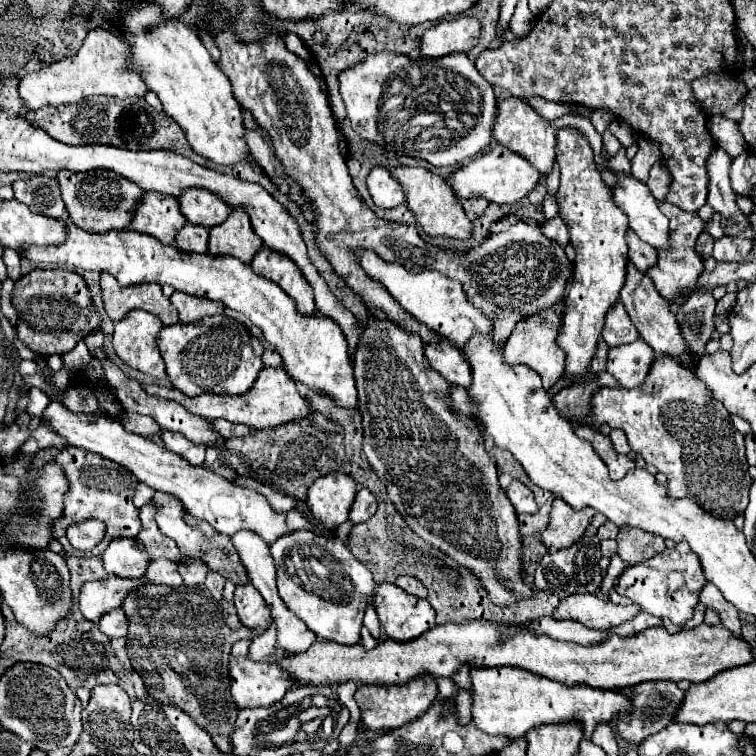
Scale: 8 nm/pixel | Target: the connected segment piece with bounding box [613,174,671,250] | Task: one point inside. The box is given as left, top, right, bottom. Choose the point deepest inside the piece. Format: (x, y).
(645, 219)

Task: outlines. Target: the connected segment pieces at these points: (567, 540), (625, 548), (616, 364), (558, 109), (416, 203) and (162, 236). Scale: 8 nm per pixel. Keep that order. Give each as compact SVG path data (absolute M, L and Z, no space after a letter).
M555 498L549 526L543 532L545 546L551 550L569 548L571 544L575 544L585 534L585 530L591 524L593 514L595 514L593 510L575 512L573 508L569 508L569 504L565 500Z
M621 528L617 536L617 544L619 544L619 556L629 566L649 560L651 556L665 550L665 542L661 536L647 534L637 528Z
M641 338L619 348L609 348L607 354L607 372L625 388L639 386L651 370L651 364L653 352Z
M531 98L529 104L535 106L535 110L549 122L553 122L555 118L563 116L563 114L571 114L575 108L571 104L557 104L557 102L545 102L545 100L537 100L537 98Z
M395 166L389 172L405 190L409 210L415 214L415 220L423 226L423 230L429 236L443 236L455 240L467 240L471 236L471 220L463 212L463 206L455 192L447 186L447 182L441 176L415 166Z
M143 192L143 204L135 210L131 230L155 236L163 244L173 244L177 230L183 228L185 216L179 212L177 198L157 192Z

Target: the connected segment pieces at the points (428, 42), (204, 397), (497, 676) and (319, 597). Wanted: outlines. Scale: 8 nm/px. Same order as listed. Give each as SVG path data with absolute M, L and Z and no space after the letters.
M457 16L451 20L441 20L437 26L429 28L421 40L421 56L441 58L453 52L469 52L481 34L481 22L471 16Z
M283 366L263 368L259 378L255 380L255 384L251 386L251 390L245 394L239 394L239 396L201 394L197 398L189 398L183 392L179 392L177 388L161 388L161 386L153 386L153 394L159 398L165 398L165 400L175 400L177 404L183 404L183 408L187 408L191 414L203 416L209 422L215 418L225 418L235 424L245 424L253 430L275 428L279 424L287 424L291 420L307 418L313 412L309 400L297 392L295 380L291 380L291 376L287 376L287 370Z
M479 668L479 672L471 672L471 696L473 724L481 732L507 738L525 736L527 730L541 724L579 720L583 724L585 740L591 740L591 734L599 722L609 722L615 714L631 710L631 700L615 690L591 688L587 684L567 686L521 668Z
M295 530L291 536L283 536L271 544L271 556L277 570L277 590L287 608L319 638L337 644L359 644L363 612L375 592L375 582L371 572L355 560L343 540Z

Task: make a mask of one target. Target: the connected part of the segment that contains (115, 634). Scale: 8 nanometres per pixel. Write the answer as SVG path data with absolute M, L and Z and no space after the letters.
M121 608L107 612L101 620L99 620L99 628L109 636L109 638L123 638L127 636L127 616Z

